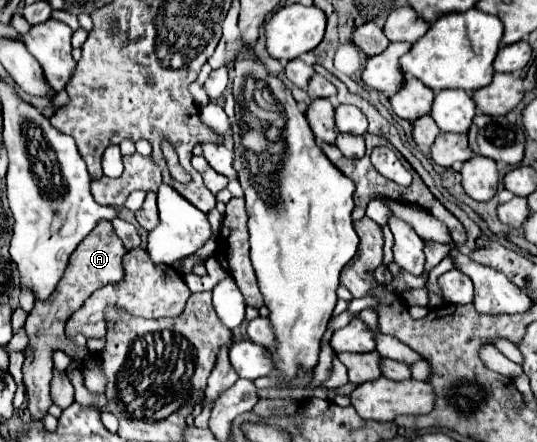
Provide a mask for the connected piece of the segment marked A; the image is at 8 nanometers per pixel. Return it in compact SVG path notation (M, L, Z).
M98 221L98 225L92 229L92 233L72 253L68 269L66 269L62 281L58 283L58 289L54 291L54 295L46 303L36 301L34 309L26 317L24 329L26 329L30 341L28 341L28 347L24 351L26 359L24 359L24 365L22 365L22 373L24 373L26 391L28 391L28 409L30 409L34 419L42 419L48 413L48 407L52 405L52 397L50 397L52 353L56 349L68 351L64 325L66 325L70 313L80 309L82 303L94 291L102 289L108 283L116 283L116 281L122 279L122 275L124 275L124 267L122 267L124 253L126 253L126 249L124 249L122 241L118 239L118 235L112 231L110 221Z

